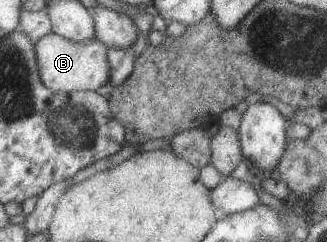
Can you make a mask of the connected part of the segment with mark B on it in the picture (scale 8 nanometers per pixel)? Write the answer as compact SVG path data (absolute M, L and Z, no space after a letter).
M52 33L37 43L37 51L45 85L55 92L96 91L102 86L112 84L114 69L110 59L111 48L98 37L79 43Z

